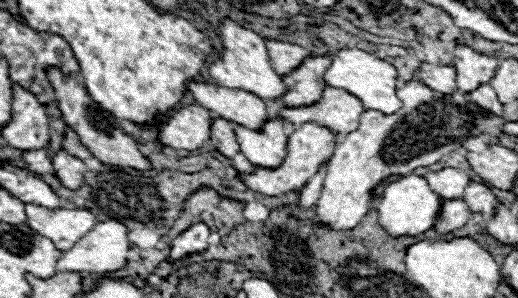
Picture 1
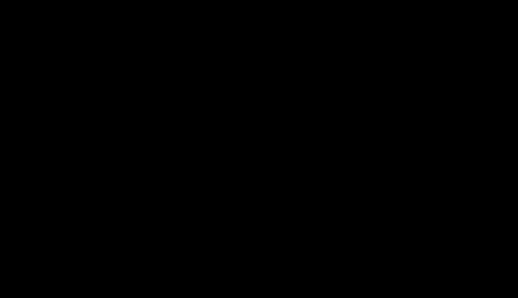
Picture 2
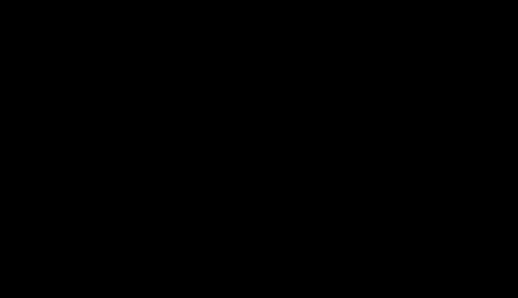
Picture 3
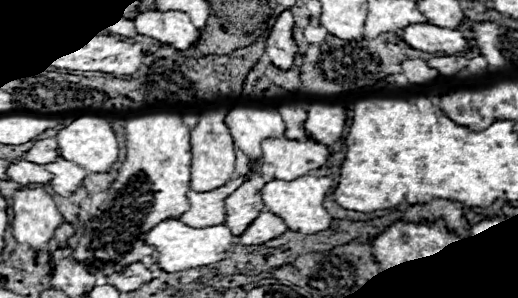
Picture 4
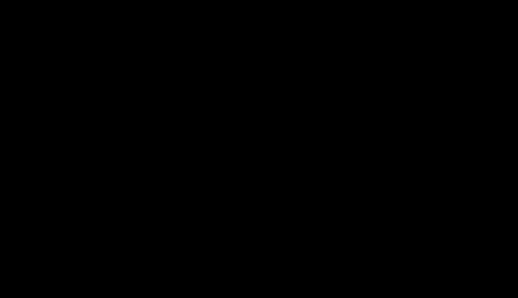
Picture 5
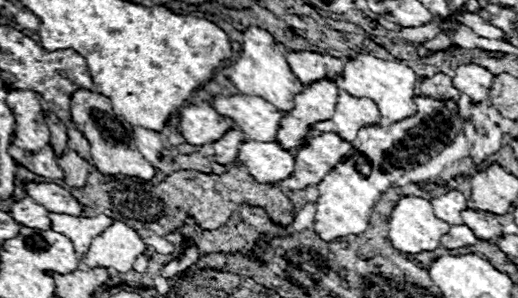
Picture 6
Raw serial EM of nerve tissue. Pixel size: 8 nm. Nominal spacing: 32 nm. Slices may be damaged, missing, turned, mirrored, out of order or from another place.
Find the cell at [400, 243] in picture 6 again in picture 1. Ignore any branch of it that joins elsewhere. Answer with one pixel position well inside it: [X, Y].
[406, 205]

